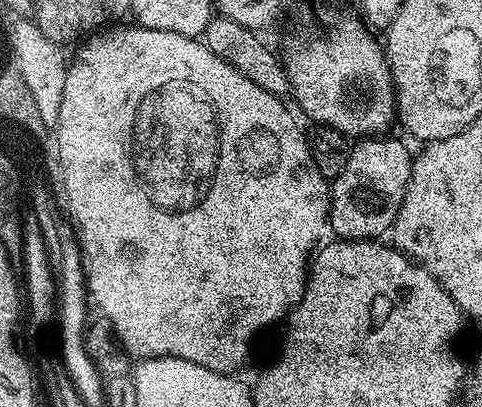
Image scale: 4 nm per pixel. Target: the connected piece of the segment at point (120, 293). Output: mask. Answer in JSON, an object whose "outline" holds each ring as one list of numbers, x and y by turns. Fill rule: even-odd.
{"outline":[[108,27,103,31,97,31,87,38,76,49,71,64,68,66,66,82,68,83,68,101,64,101,64,113,60,113,60,150,64,156,64,181,68,181,68,197,72,197,72,213,76,213,80,220,80,230,84,233,84,246,80,248,83,258,84,276,87,278,87,302,98,305,103,320,111,325,115,340,133,358,143,359,145,357,173,357,174,359,186,359,190,363,198,363,198,367,206,367,215,373,235,374,235,369,240,369,248,361,248,352,252,349,252,340,259,335,263,329,268,329,279,323,284,318,288,308,296,308,300,298,304,295,304,287,308,283,310,272,310,254,317,248,321,240,320,232,328,225,328,206,330,204,330,181,318,171,314,163,314,155,310,155,310,147,305,130,300,130,298,122,292,118,292,113,283,105,277,94,258,87,258,83,250,83,246,75,234,71,230,63,218,59,214,51,210,51,203,40,178,35,174,31,158,31,157,29,145,29,143,27,131,27,132,29,116,29,120,27]]}

